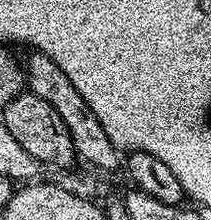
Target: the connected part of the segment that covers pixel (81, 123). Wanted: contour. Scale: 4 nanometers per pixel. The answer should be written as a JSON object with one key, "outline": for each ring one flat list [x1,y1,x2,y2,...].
{"outline":[[39,51,33,52,33,54,28,65,26,61,27,88,29,92,38,95,38,99,46,99,46,103,50,103,50,107,54,107,54,111,58,111,58,115,62,115,62,123,66,123,66,128,70,131,70,139,74,139,77,158,81,162,89,161,93,165,93,167,91,166,93,170,116,169,119,165,121,168,121,150,116,149,114,143,110,143,110,135,106,135,102,123,98,123,98,115,94,115,94,111,90,111,90,103,86,103,86,99,82,99,82,95,78,95,78,91,75,90,70,79,63,74,62,69,52,59]]}

